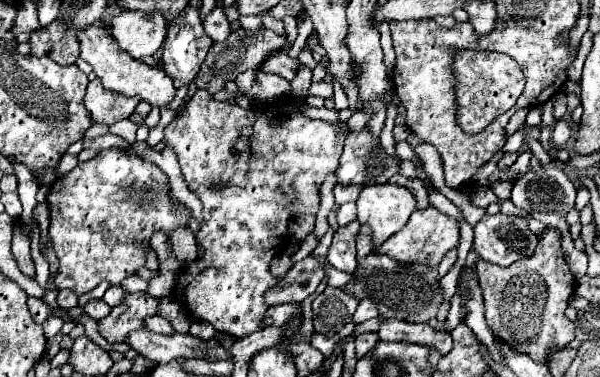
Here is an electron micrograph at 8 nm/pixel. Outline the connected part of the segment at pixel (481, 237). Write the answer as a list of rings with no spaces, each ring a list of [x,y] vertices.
[[[485,214],[475,226],[473,248],[485,262],[509,266],[517,260],[533,256],[535,246],[537,236],[527,228],[525,220],[521,228],[515,216]]]

